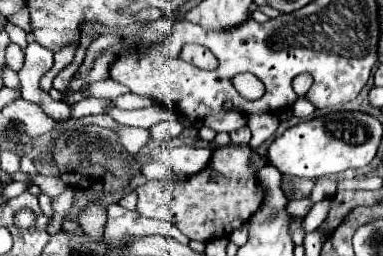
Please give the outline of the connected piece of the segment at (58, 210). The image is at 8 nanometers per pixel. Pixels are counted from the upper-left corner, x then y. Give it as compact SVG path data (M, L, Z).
M68 186L68 190L64 190L64 194L60 194L60 196L56 196L56 198L52 200L54 216L52 216L50 224L48 224L48 232L50 232L50 234L58 232L58 228L60 228L62 222L64 222L64 218L70 214L70 208L72 208L72 202L74 202L72 198L74 198L74 188Z

